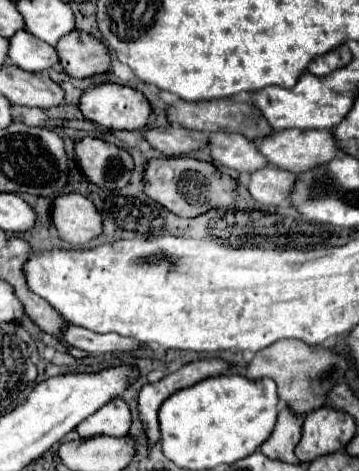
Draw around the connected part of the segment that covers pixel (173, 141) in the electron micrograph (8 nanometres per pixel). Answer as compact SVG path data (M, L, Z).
M166 126L166 128L146 128L142 130L142 138L164 156L180 156L190 154L206 146L206 134L186 130L182 126Z

